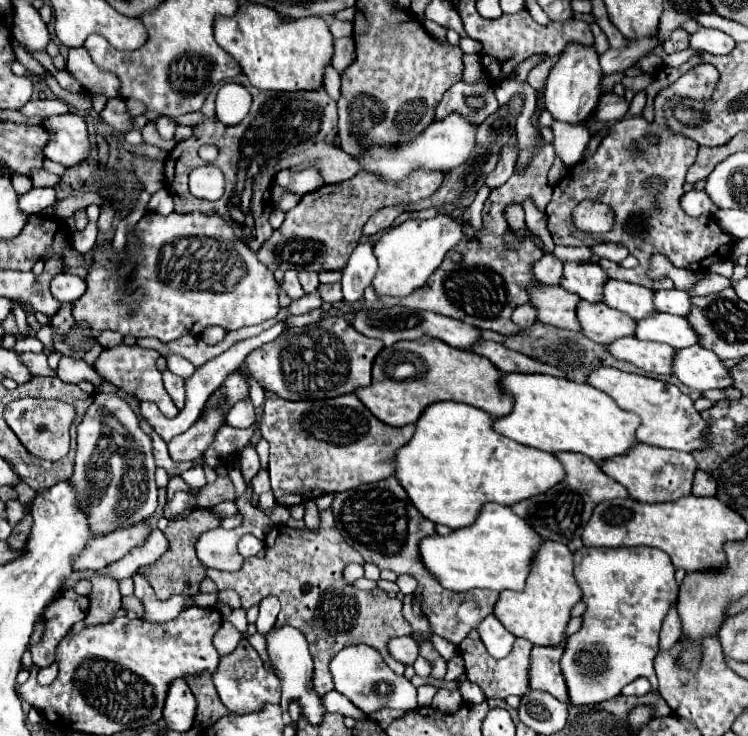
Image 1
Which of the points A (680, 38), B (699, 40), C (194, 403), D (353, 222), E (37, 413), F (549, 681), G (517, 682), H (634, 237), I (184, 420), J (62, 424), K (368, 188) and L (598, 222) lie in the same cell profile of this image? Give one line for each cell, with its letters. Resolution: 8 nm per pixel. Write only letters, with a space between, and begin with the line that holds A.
A
B
C I
D K
E J
F
G
H
L

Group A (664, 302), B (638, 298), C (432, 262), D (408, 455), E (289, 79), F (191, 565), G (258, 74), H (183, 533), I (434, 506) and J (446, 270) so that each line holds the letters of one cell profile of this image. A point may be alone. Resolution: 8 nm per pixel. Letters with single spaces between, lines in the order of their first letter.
A
B
C
D I
E G
F H
J

